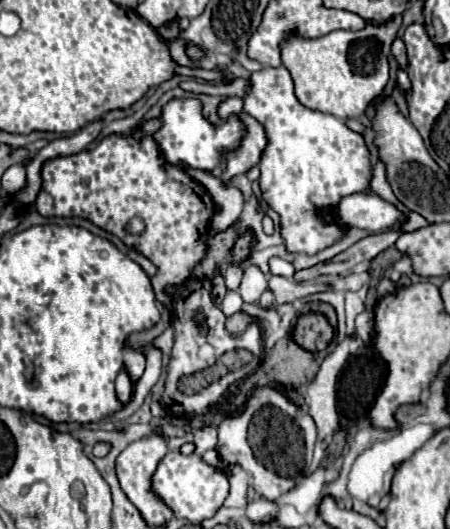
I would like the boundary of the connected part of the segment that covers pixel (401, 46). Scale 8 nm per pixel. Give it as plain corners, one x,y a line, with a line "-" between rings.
397,37
391,46
391,53
398,62
400,68
406,69
408,65
406,48
403,40

